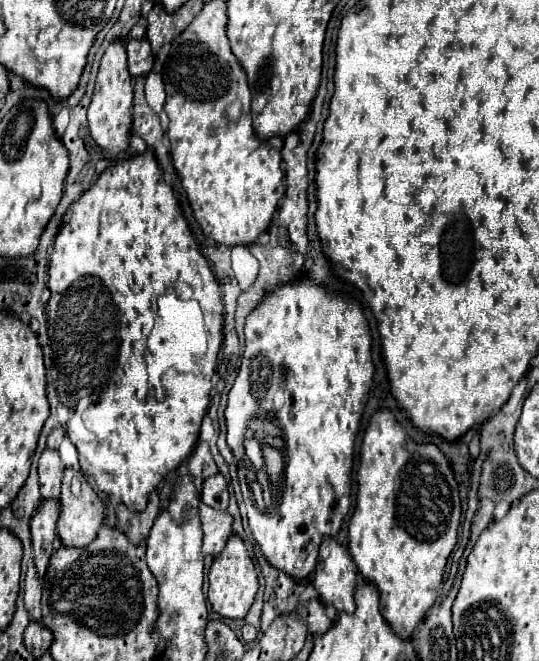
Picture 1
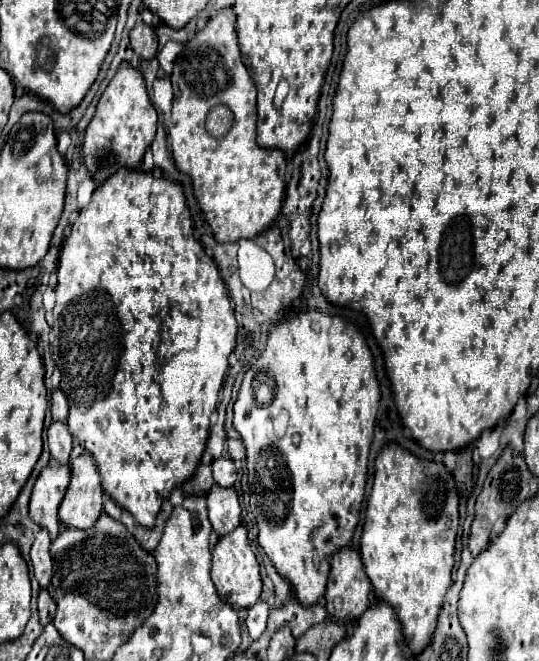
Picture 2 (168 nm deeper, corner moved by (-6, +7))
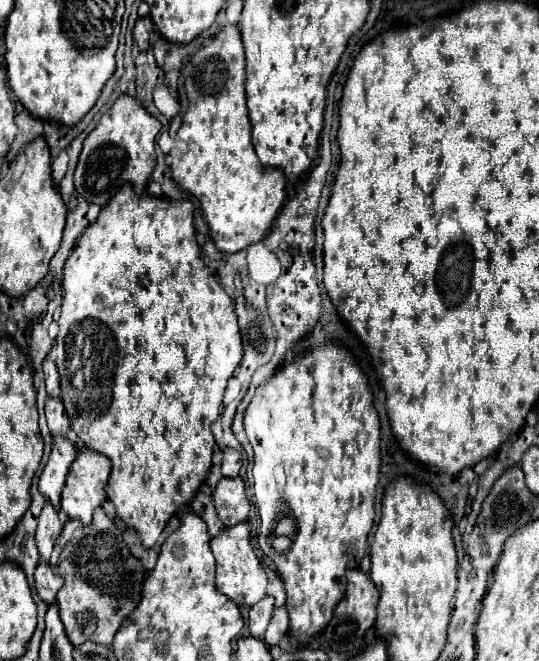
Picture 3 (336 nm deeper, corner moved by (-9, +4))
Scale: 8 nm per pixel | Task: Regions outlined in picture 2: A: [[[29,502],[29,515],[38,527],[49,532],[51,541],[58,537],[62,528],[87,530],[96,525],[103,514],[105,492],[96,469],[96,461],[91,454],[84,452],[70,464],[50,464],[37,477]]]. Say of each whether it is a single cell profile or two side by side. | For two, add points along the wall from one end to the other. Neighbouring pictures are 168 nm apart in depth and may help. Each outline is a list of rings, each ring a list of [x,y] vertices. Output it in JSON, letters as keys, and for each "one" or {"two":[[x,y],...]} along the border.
{"A":{"two":[[70,464],[68,485],[64,497],[58,506],[57,513],[58,520],[63,526]]}}

